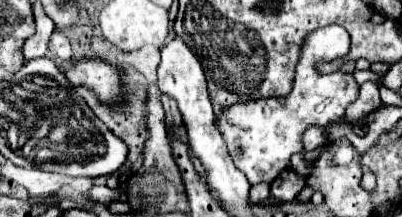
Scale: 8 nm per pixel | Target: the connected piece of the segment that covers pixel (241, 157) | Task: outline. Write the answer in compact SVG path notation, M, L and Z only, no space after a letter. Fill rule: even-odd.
M324 26L310 34L302 46L300 62L296 66L294 88L286 98L258 98L250 102L238 102L234 106L222 108L220 118L216 118L216 126L226 140L228 154L238 170L242 170L248 182L272 182L282 170L290 166L290 156L296 152L304 152L302 134L308 126L330 126L334 122L346 120L346 108L358 98L360 86L356 84L352 74L332 72L318 74L316 64L324 60L332 60L334 56L346 55L350 49L350 36L342 26Z

